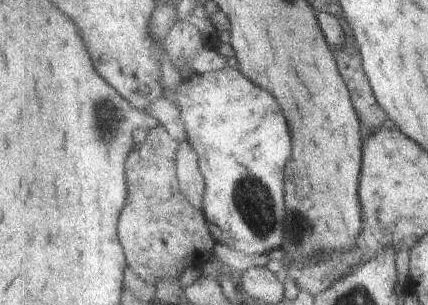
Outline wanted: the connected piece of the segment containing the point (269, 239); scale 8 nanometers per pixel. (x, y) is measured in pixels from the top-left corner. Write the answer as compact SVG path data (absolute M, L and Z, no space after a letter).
M225 67L217 72L195 74L173 92L167 86L164 98L176 104L187 122L193 146L201 154L201 168L207 180L205 208L209 226L217 243L243 252L265 252L285 244L285 166L293 154L291 130L277 98L253 84L242 70Z

